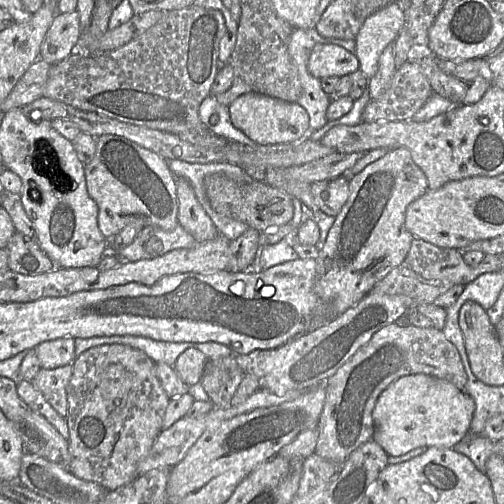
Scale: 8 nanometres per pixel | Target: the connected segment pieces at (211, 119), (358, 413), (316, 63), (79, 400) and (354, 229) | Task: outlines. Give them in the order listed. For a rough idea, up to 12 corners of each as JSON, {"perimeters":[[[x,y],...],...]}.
{"perimeters":[[[214,95],[202,101],[200,121],[215,135],[257,145],[232,125],[229,106]],[[378,330],[326,380],[314,453],[344,462],[373,440],[372,412],[420,373],[466,391],[443,330]],[[333,44],[313,47],[307,64],[318,79],[359,69],[355,53]],[[93,347],[67,386],[69,472],[129,484],[170,398],[143,351]],[[397,147],[350,175],[320,247],[317,323],[404,261],[428,183]]]}

